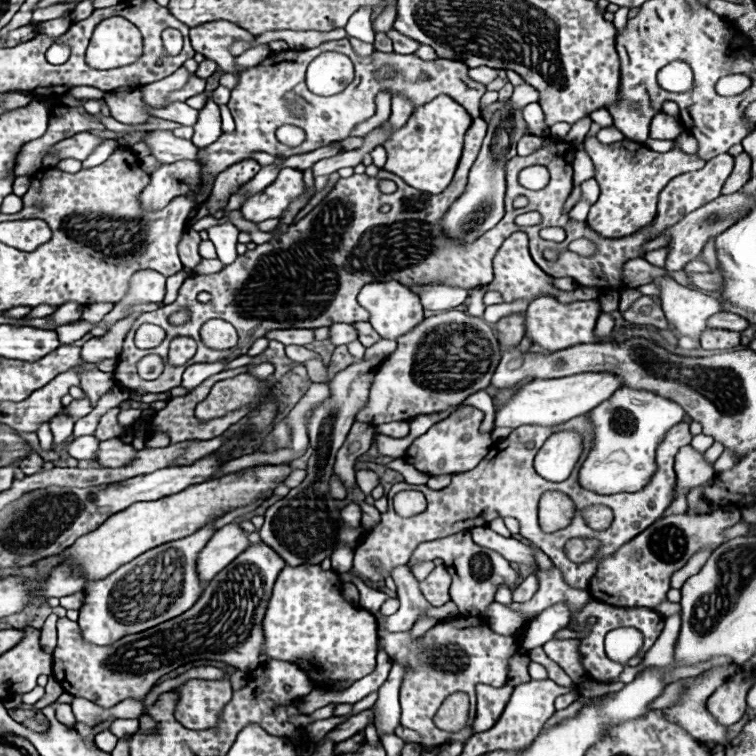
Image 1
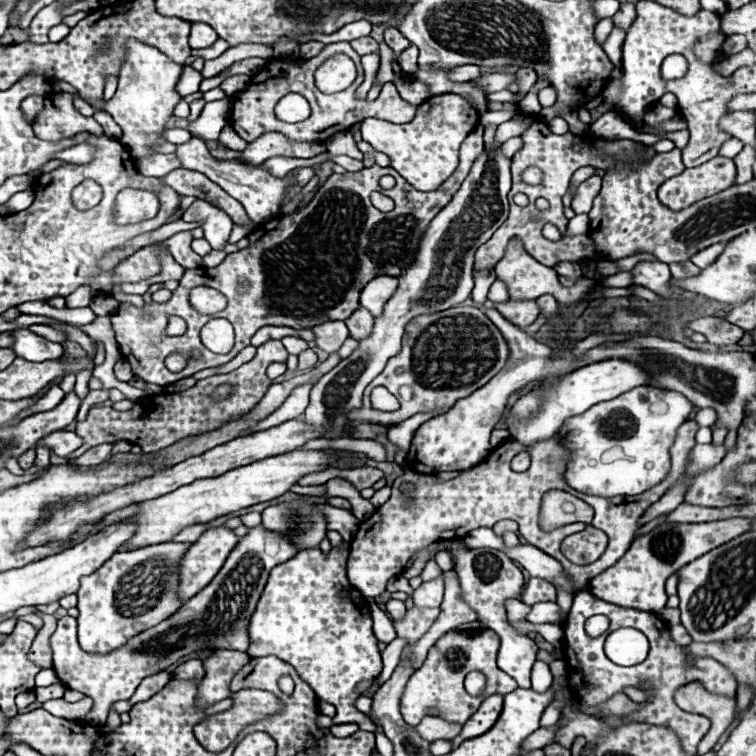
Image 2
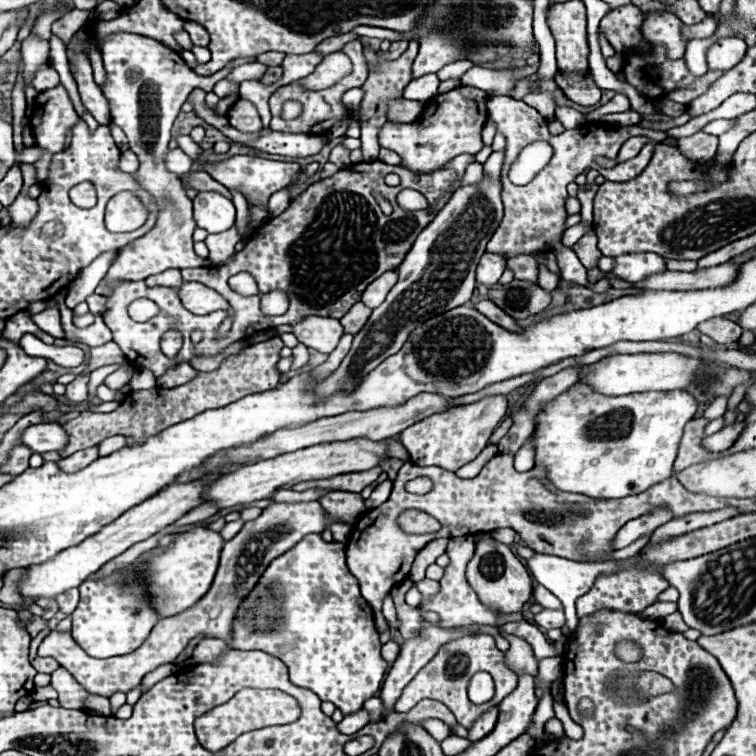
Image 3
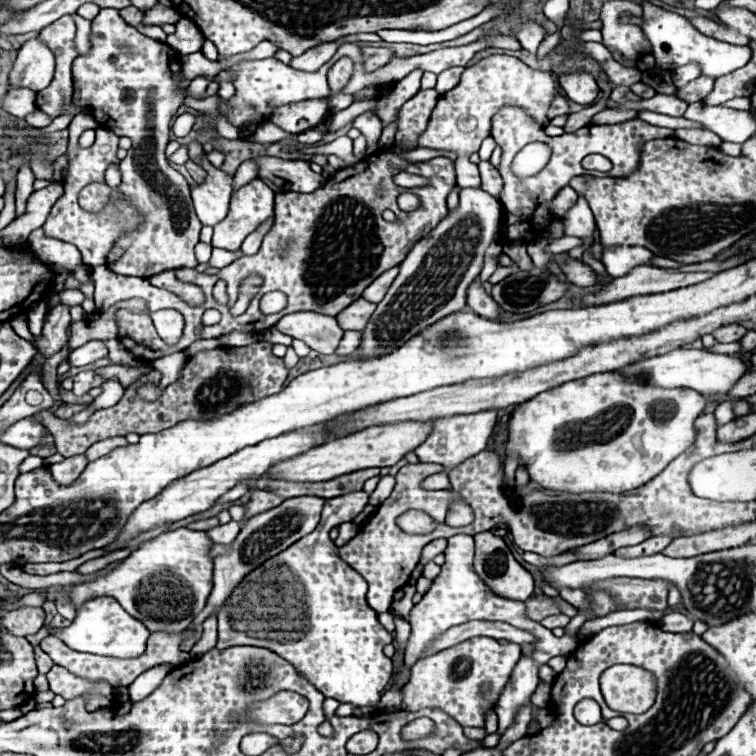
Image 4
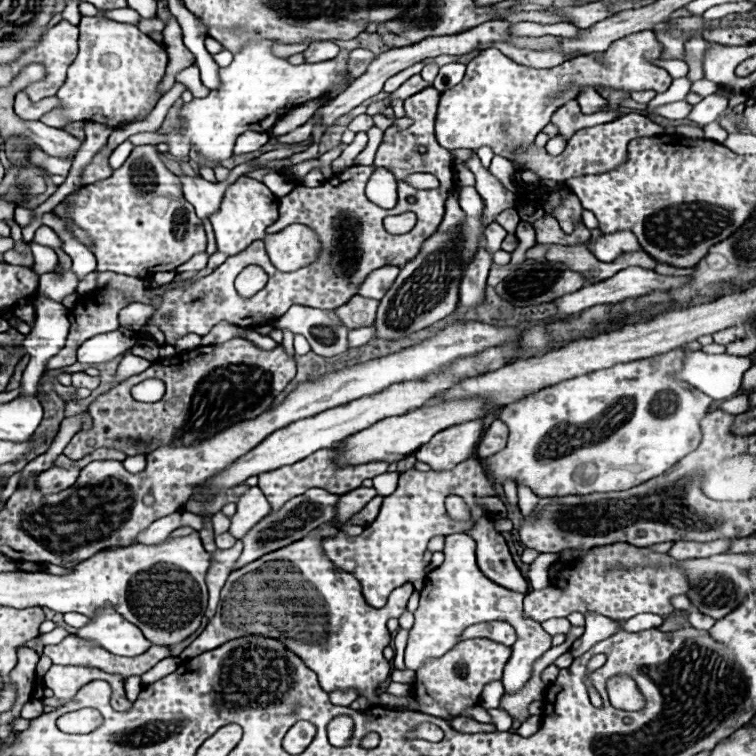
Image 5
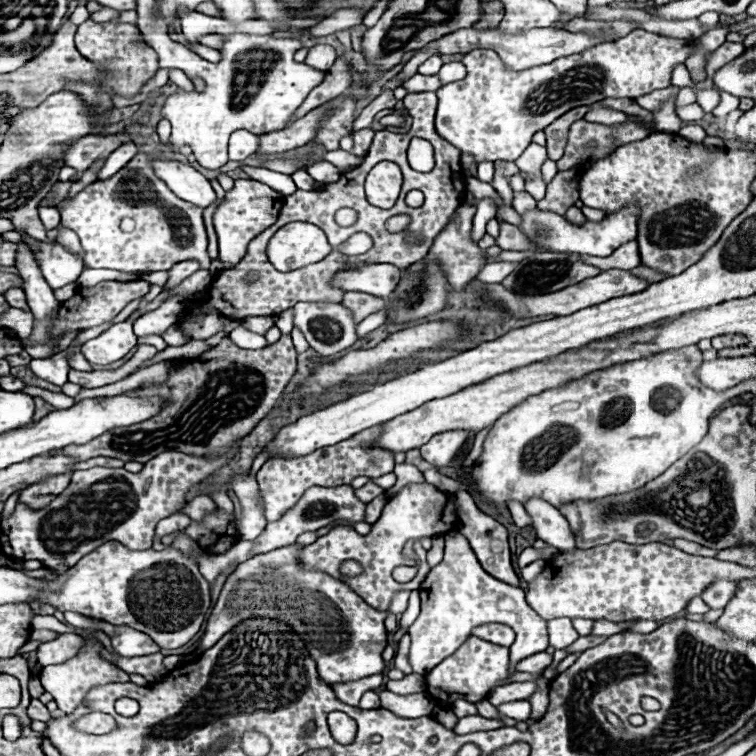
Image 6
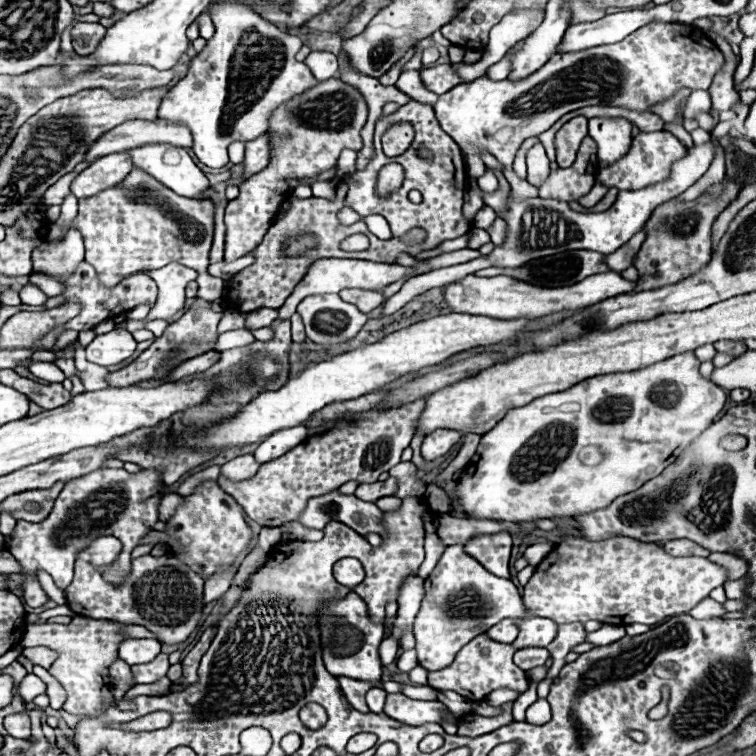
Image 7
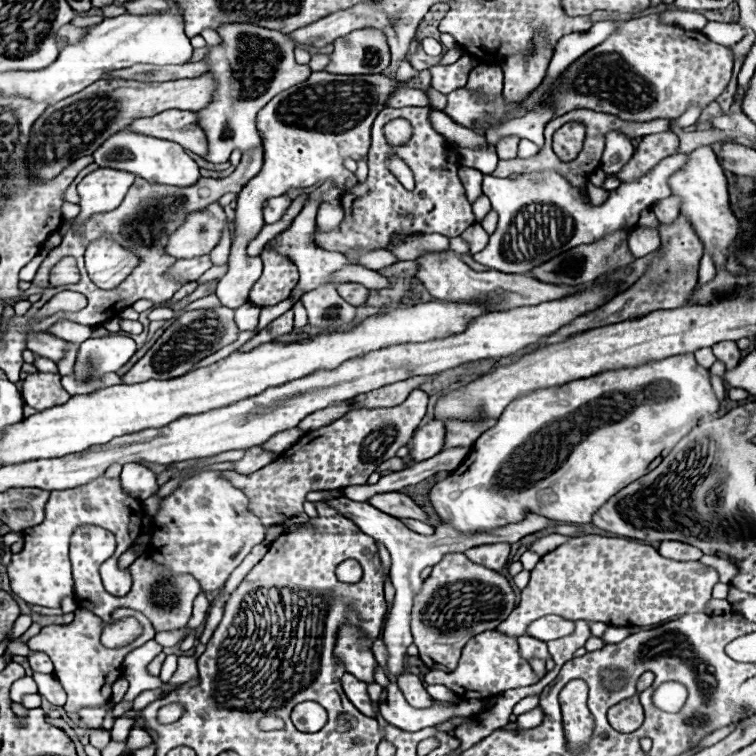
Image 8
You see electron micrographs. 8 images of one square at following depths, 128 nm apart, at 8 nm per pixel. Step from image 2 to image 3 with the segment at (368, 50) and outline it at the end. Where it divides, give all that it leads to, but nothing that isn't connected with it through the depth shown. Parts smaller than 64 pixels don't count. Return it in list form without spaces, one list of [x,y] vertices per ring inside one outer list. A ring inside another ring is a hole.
[[[410,40],[410,46],[408,50],[398,58],[398,60],[380,60],[378,58],[378,68],[370,72],[368,80],[366,80],[362,86],[364,88],[364,100],[362,100],[362,114],[360,114],[360,124],[362,124],[362,152],[364,152],[364,162],[374,162],[378,158],[378,128],[380,124],[384,124],[388,118],[386,118],[386,106],[388,106],[388,100],[390,98],[402,98],[403,90],[412,80],[412,64],[414,64],[414,58],[418,54],[418,42],[416,40]]]

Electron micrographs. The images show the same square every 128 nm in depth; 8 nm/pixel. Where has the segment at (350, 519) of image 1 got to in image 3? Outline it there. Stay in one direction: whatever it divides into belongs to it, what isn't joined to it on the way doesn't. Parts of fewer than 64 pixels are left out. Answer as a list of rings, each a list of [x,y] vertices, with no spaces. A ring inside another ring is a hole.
[[[282,502],[282,504],[272,504],[272,506],[264,508],[264,512],[262,512],[256,520],[246,522],[246,524],[242,526],[242,530],[240,530],[232,540],[228,540],[228,542],[224,544],[224,550],[222,550],[222,556],[220,556],[220,566],[218,566],[218,572],[216,572],[216,576],[214,576],[212,588],[202,596],[202,600],[198,600],[192,608],[188,608],[188,610],[184,610],[184,612],[180,612],[180,614],[176,614],[176,616],[160,618],[160,622],[152,628],[150,636],[144,640],[144,644],[142,644],[136,652],[124,654],[124,656],[112,656],[112,658],[108,658],[108,660],[96,660],[96,658],[88,656],[88,654],[72,640],[72,634],[70,634],[70,632],[56,632],[56,630],[52,630],[52,632],[42,640],[42,644],[40,644],[40,648],[38,648],[38,656],[42,656],[42,658],[46,658],[46,656],[54,658],[54,660],[56,660],[62,668],[66,668],[66,670],[76,678],[76,682],[78,682],[84,690],[88,690],[90,694],[100,694],[100,696],[106,696],[106,698],[110,698],[110,696],[116,694],[116,692],[124,692],[124,694],[126,694],[126,692],[130,692],[132,688],[136,688],[136,686],[140,684],[140,680],[142,680],[148,672],[156,670],[156,668],[162,666],[162,664],[172,664],[172,662],[180,656],[180,652],[188,646],[188,642],[190,642],[192,638],[196,638],[196,636],[216,636],[216,638],[220,638],[220,640],[232,640],[232,622],[234,622],[234,618],[236,618],[236,610],[240,608],[240,604],[244,602],[244,598],[252,592],[252,588],[258,584],[260,576],[264,574],[264,568],[266,568],[274,558],[278,558],[278,556],[282,556],[284,552],[288,552],[290,548],[294,548],[304,536],[308,536],[308,534],[320,534],[320,532],[324,532],[330,524],[332,524],[332,520],[328,520],[328,516],[326,516],[324,508],[320,506],[320,502],[298,502],[298,504],[284,504],[284,502]]]

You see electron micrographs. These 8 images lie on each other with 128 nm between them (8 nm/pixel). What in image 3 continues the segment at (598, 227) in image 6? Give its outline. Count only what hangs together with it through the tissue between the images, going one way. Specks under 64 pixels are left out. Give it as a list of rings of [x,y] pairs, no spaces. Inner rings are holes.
[[[640,252],[640,254],[628,254],[616,258],[616,268],[612,270],[618,278],[626,282],[640,282],[646,280],[652,274],[660,274],[666,270],[664,258],[656,256],[652,252]]]

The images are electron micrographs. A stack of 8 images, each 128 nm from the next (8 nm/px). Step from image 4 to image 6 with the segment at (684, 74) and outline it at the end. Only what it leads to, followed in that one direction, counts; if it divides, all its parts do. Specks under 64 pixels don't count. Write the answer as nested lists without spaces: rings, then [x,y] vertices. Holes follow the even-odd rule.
[[[672,96],[670,100],[666,100],[656,112],[652,112],[654,116],[654,124],[656,124],[656,132],[666,132],[666,134],[676,134],[682,126],[682,120],[676,116],[674,112],[674,104],[676,104],[676,96]]]

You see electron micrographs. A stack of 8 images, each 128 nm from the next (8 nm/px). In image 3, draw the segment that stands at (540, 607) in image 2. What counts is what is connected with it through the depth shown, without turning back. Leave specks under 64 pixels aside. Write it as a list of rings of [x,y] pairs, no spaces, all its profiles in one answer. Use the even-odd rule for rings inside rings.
[[[544,608],[542,612],[538,612],[538,614],[534,616],[534,622],[536,622],[540,628],[548,630],[548,628],[562,628],[564,622],[566,622],[566,618],[564,618],[564,612],[562,612],[562,610]]]

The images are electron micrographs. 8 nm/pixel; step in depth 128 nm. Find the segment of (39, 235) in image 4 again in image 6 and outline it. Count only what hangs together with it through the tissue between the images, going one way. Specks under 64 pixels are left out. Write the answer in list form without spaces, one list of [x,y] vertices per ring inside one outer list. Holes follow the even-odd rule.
[[[40,206],[38,210],[40,210],[40,220],[46,226],[46,230],[52,230],[60,224],[60,214],[54,206]]]

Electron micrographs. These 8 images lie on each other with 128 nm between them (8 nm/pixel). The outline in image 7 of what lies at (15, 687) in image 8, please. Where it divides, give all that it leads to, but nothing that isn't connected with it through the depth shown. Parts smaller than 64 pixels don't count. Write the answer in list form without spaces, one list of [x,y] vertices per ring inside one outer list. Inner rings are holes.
[[[28,674],[22,682],[20,682],[20,688],[18,688],[20,696],[26,700],[26,702],[32,702],[36,696],[40,694],[46,694],[46,684],[34,676],[34,674]]]

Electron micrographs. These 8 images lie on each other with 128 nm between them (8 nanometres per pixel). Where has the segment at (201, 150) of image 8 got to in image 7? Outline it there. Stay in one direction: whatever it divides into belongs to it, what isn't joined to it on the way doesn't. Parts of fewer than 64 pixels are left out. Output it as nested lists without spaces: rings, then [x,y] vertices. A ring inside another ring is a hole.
[[[128,120],[116,126],[112,132],[106,132],[84,156],[84,162],[94,162],[102,156],[124,152],[128,148],[138,148],[144,144],[172,144],[190,148],[192,134],[186,126],[168,124],[166,120]]]

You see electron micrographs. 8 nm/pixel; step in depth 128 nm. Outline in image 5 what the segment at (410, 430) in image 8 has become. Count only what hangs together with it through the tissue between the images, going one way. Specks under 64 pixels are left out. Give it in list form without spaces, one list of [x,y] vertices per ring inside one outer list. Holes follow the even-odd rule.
[[[320,450],[320,452],[314,452],[308,458],[292,464],[292,466],[284,466],[284,468],[276,468],[272,472],[264,472],[264,474],[258,476],[258,488],[266,494],[268,502],[272,504],[272,510],[276,512],[288,500],[292,500],[294,496],[304,494],[310,488],[324,488],[330,494],[338,494],[340,496],[340,494],[346,494],[346,492],[352,492],[352,490],[360,488],[362,486],[362,480],[374,478],[378,474],[388,472],[388,464],[384,464],[384,462],[360,464],[356,468],[338,468],[334,464],[334,456],[336,456],[336,450]]]

